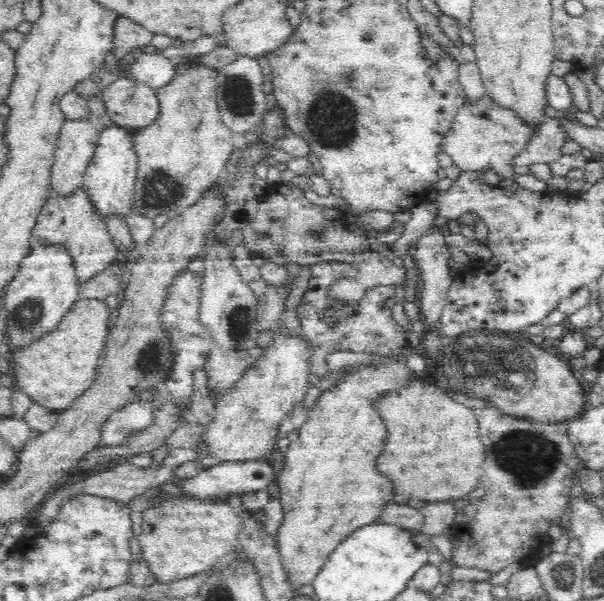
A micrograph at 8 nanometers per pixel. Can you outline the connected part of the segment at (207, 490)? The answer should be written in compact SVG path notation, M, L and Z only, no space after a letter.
M238 459L238 461L226 461L219 464L206 465L206 469L181 484L166 487L162 496L179 492L186 492L196 498L212 498L217 501L228 500L229 495L237 494L239 497L244 493L267 490L270 483L277 481L279 473L264 459Z

